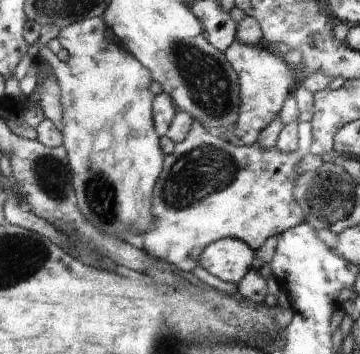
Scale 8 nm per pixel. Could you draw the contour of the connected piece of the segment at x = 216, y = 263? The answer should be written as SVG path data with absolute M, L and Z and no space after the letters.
M226 238L202 251L200 266L224 282L240 282L251 271L255 251L243 240Z

